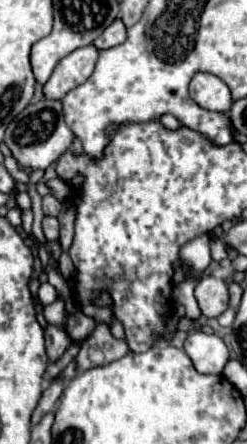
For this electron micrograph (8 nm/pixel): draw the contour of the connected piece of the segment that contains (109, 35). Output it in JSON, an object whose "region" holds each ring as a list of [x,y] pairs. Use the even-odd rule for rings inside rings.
{"region":[[[117,19],[117,21],[113,21],[113,25],[109,25],[109,27],[93,41],[93,45],[101,51],[101,49],[111,49],[111,47],[121,45],[125,39],[127,39],[125,25],[123,25],[121,19]]]}

